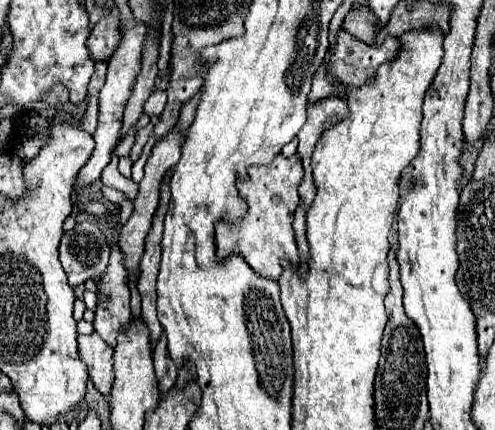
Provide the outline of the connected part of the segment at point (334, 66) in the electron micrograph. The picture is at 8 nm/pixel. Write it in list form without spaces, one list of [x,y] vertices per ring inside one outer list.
[[[339,31],[329,75],[337,77],[345,89],[359,87],[375,75],[379,65],[395,59],[395,53],[399,53],[399,39],[395,37],[387,37],[379,47],[371,47],[347,31]]]

